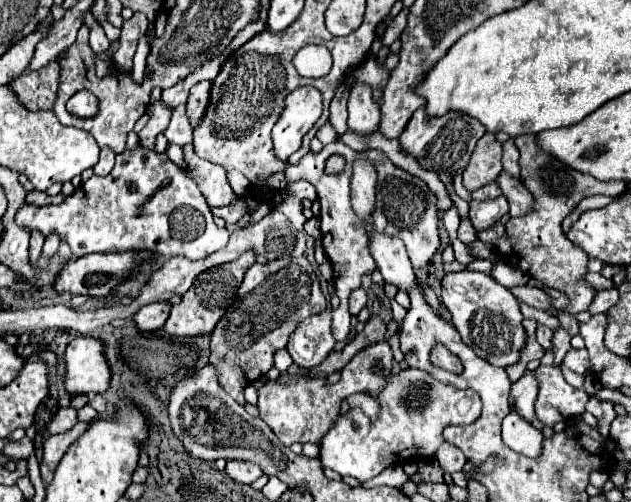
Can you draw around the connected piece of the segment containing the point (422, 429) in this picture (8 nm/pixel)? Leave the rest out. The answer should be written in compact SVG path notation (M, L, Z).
M402 369L398 375L390 375L386 389L382 389L376 397L380 401L380 413L374 421L362 415L360 407L350 407L350 411L358 413L344 413L334 423L334 429L324 435L320 449L320 461L324 467L330 467L340 475L350 475L358 481L368 481L392 463L432 457L444 441L445 427L471 424L482 411L478 393L436 381L422 369Z

